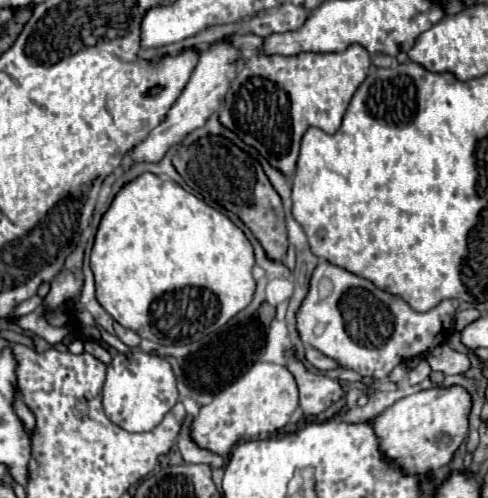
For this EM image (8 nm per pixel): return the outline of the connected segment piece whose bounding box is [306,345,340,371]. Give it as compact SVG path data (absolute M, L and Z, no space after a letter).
M310 345L306 347L306 359L308 359L314 367L318 367L318 369L322 369L322 371L328 371L328 369L340 369L340 365L338 365L334 359L322 355L318 349L314 349L314 347L310 347Z

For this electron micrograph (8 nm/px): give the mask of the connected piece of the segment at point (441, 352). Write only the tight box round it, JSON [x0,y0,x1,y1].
[426,343,470,375]

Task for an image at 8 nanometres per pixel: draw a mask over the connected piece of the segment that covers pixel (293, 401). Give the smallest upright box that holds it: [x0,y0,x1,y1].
[190,363,298,457]

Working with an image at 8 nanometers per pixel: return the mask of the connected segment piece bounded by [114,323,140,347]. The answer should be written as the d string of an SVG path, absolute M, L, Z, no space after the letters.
M114 323L114 331L116 331L116 337L118 337L124 345L128 345L128 347L138 347L138 345L140 345L140 337L138 337L134 331L130 331L130 329L126 329L126 327L118 325L118 323Z

